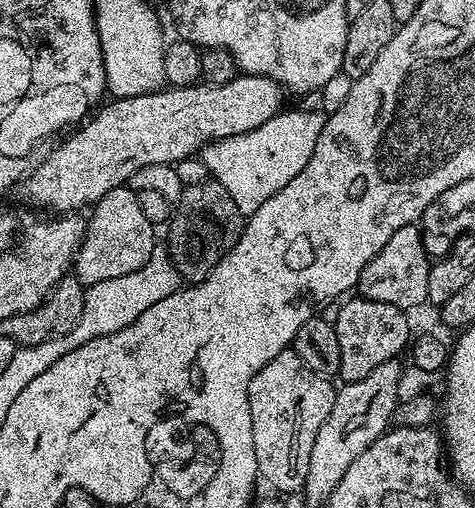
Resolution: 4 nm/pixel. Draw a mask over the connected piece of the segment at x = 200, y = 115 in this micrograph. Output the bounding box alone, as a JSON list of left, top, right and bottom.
[22,73,286,212]

